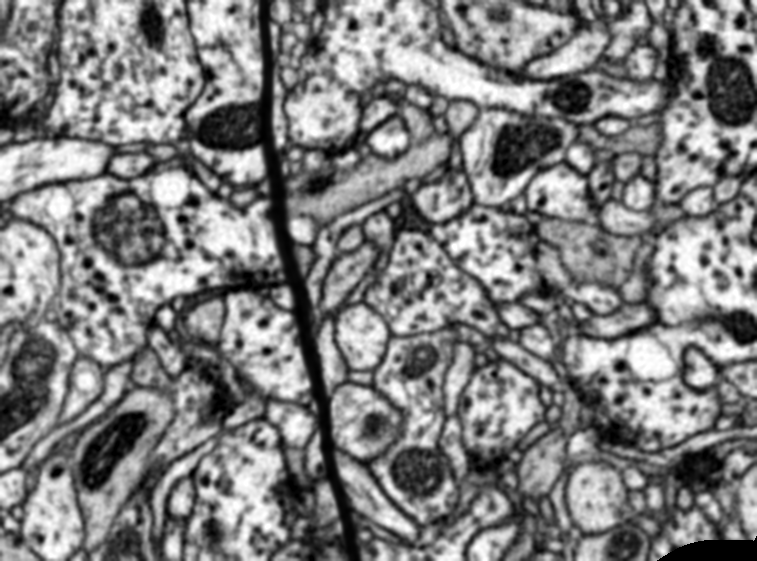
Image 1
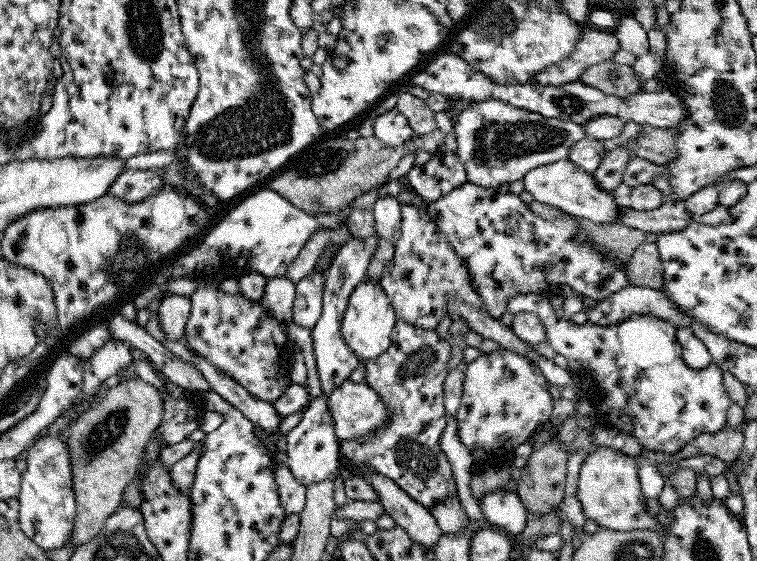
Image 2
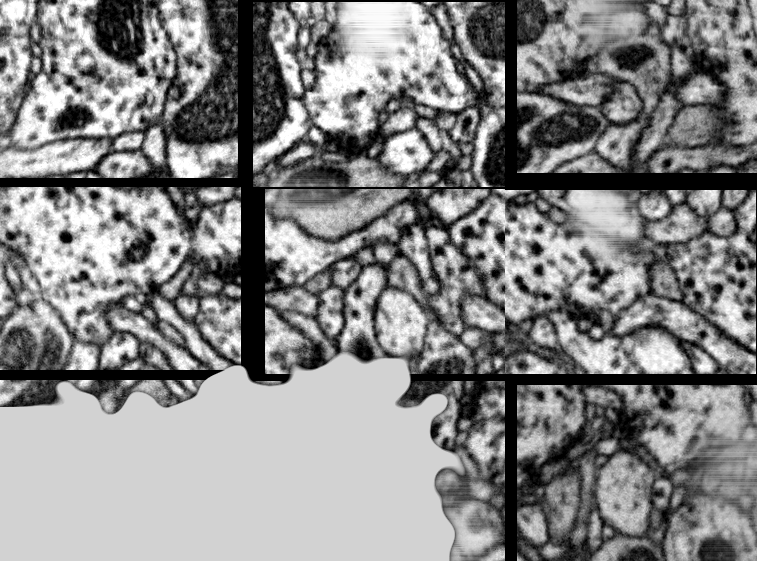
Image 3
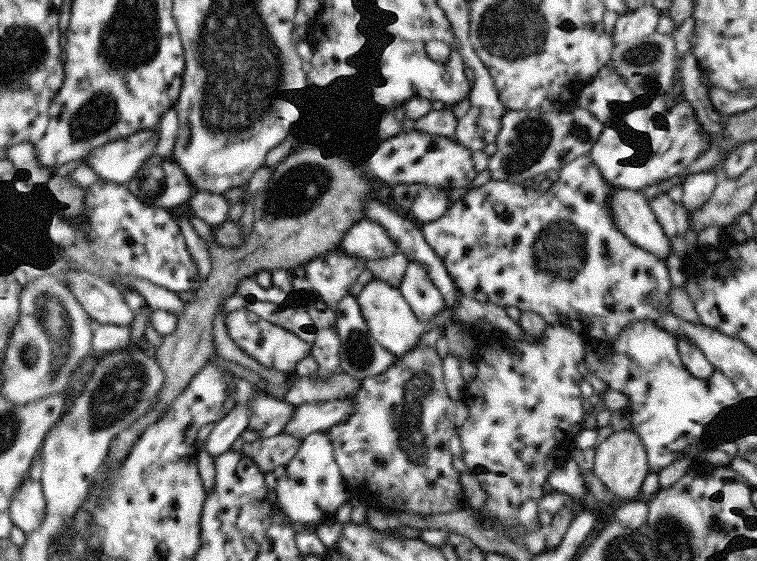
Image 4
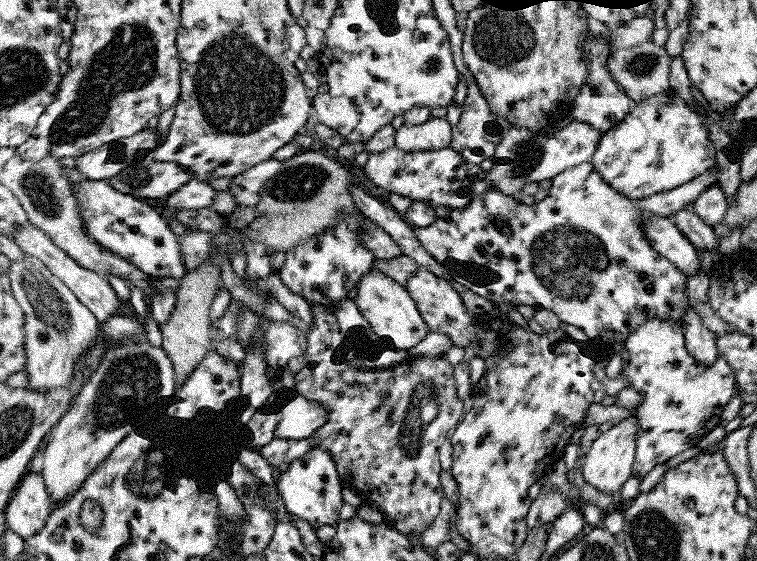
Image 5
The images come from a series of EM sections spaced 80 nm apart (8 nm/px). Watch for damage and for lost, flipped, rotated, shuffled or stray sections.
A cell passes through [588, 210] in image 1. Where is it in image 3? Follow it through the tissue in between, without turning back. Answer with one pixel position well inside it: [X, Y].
[578, 194]

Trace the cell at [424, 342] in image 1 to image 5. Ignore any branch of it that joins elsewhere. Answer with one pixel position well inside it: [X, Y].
[386, 429]

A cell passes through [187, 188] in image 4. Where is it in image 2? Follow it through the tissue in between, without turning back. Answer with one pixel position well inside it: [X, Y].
[130, 187]

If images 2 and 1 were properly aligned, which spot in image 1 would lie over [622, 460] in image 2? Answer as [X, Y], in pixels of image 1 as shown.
[611, 463]

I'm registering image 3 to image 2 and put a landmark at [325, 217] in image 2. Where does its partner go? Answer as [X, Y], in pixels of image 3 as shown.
[342, 238]

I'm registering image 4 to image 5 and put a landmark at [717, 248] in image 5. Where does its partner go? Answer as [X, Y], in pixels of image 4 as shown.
[700, 244]

